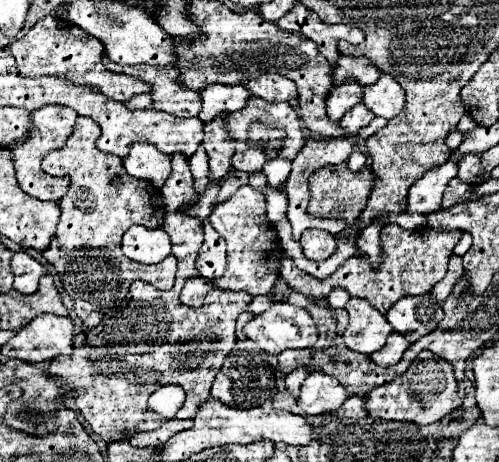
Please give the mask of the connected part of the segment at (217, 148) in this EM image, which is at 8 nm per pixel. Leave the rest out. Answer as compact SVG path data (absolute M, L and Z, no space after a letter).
M224 112L222 116L216 116L212 122L204 124L204 140L202 146L208 152L210 158L210 178L220 180L230 172L230 162L236 152L236 146L232 146L232 138L224 130Z

